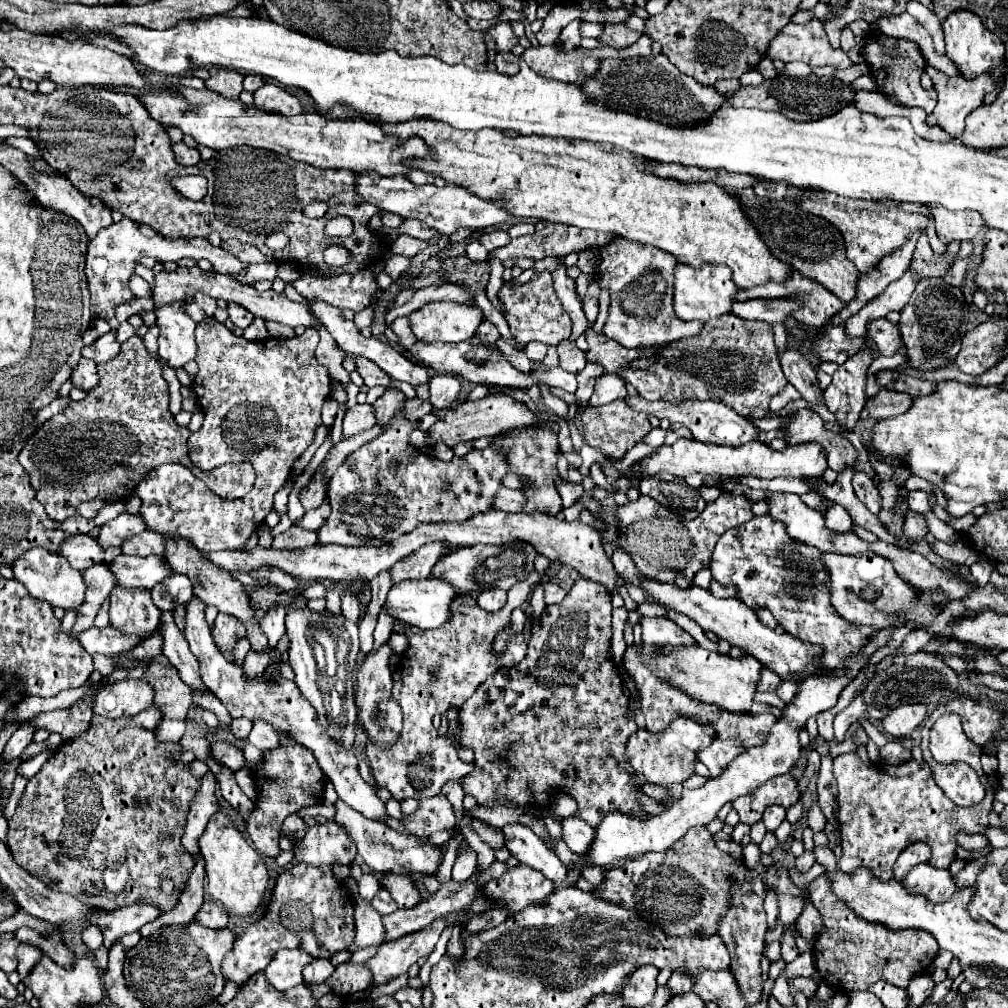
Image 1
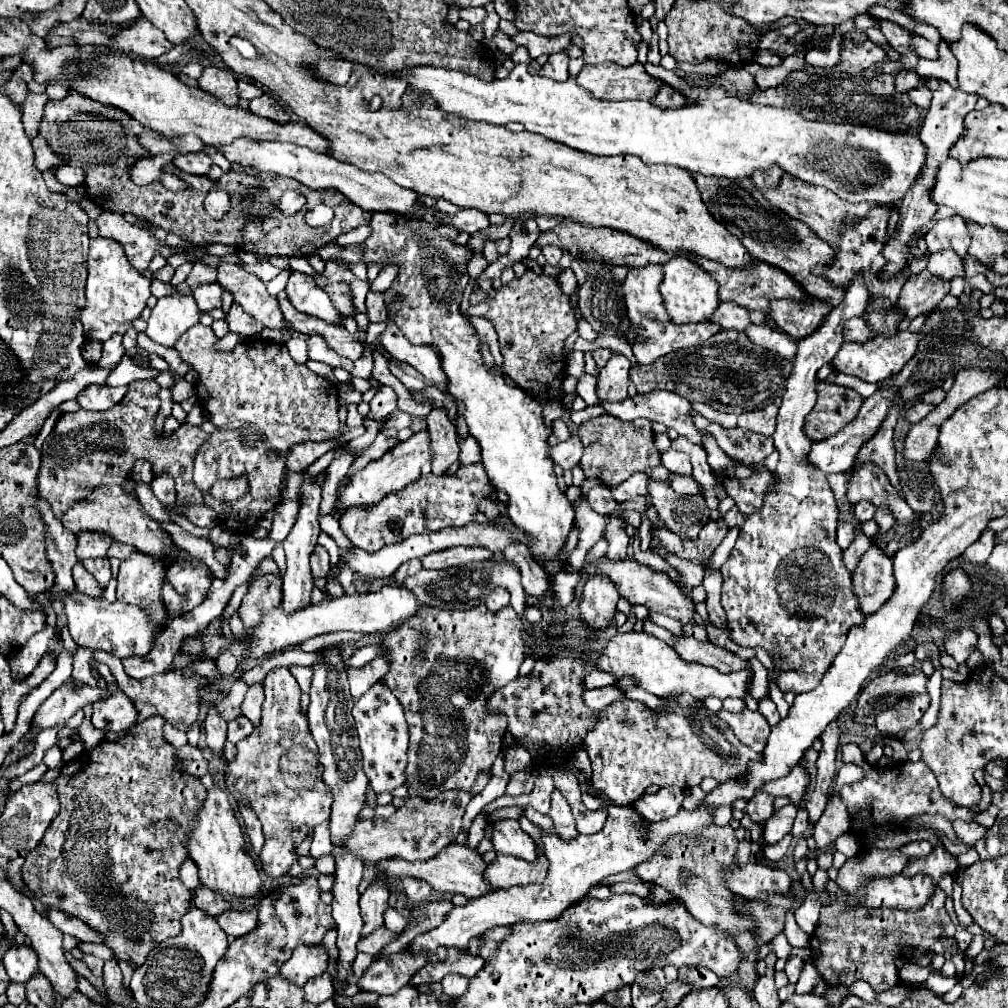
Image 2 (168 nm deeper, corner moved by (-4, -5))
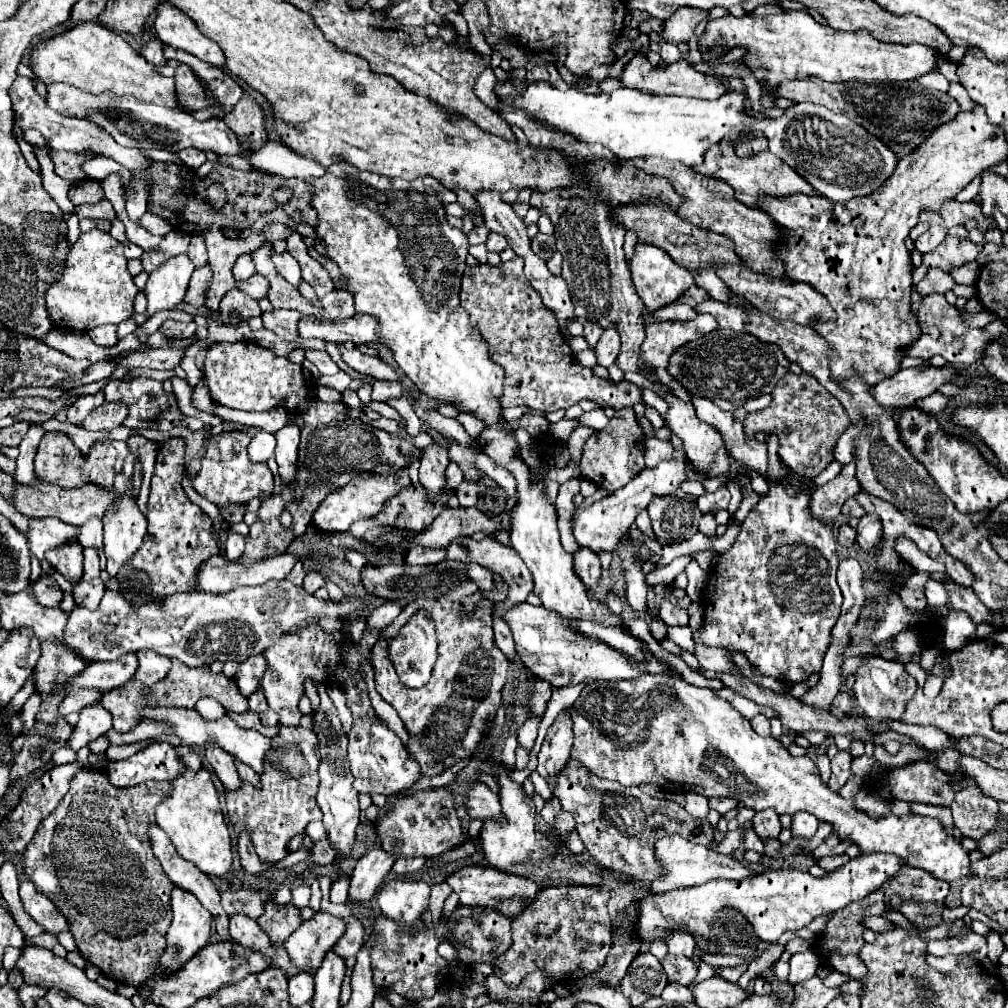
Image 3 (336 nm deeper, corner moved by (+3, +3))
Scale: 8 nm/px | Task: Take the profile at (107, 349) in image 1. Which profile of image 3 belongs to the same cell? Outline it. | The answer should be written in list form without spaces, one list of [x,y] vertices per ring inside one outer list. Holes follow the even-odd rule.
[[[106,324],[106,326],[98,326],[96,330],[88,330],[88,336],[92,338],[94,344],[98,346],[114,346],[118,342],[118,334],[116,334],[116,326],[114,324]]]

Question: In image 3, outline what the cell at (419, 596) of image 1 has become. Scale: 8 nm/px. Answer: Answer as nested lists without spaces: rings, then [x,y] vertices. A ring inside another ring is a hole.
[[[290,580],[266,582],[254,588],[240,586],[226,594],[174,594],[172,598],[164,598],[162,606],[142,602],[138,608],[120,592],[108,590],[100,610],[72,610],[64,638],[68,638],[68,646],[80,650],[88,660],[112,660],[132,650],[154,650],[188,666],[204,666],[214,660],[244,662],[254,654],[262,654],[284,632],[294,632],[302,628],[302,624],[316,622],[320,616],[350,620],[362,604],[358,598],[346,598],[342,604],[330,600],[322,602]]]

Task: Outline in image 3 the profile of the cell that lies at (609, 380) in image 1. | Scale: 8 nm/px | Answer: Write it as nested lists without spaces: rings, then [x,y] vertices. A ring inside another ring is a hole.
[[[614,326],[604,328],[604,334],[600,336],[600,340],[596,344],[598,364],[602,364],[602,366],[614,364],[618,352],[620,352],[620,334],[618,334],[618,330]]]

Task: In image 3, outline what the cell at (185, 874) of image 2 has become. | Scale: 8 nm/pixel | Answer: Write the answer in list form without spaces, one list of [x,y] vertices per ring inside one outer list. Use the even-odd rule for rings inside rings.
[[[158,825],[150,826],[148,838],[152,840],[150,846],[152,846],[156,858],[160,860],[166,876],[176,886],[192,892],[202,902],[202,906],[206,910],[210,910],[220,940],[232,942],[232,936],[228,932],[228,914],[224,914],[224,908],[220,904],[220,894],[218,894],[216,886],[212,884],[212,880],[177,853],[167,834]]]

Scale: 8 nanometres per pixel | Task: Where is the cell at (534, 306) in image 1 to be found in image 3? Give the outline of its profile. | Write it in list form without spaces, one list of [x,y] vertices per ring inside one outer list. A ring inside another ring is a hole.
[[[516,258],[500,266],[480,264],[466,268],[462,276],[460,302],[470,314],[470,324],[488,344],[492,362],[504,368],[504,392],[500,404],[528,406],[534,412],[554,412],[570,408],[580,400],[592,400],[598,406],[620,410],[642,402],[642,392],[636,384],[626,380],[612,382],[594,376],[590,368],[572,362],[568,340],[560,334],[556,318],[544,310],[540,294],[530,286],[522,272],[524,260]]]

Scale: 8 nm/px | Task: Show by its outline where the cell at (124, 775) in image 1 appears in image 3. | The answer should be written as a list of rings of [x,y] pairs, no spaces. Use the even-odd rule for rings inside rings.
[[[84,768],[72,780],[70,792],[60,806],[38,826],[24,850],[24,874],[28,874],[36,890],[48,896],[60,914],[64,914],[84,960],[96,966],[106,978],[134,988],[158,970],[158,960],[166,948],[164,936],[172,920],[168,898],[174,884],[164,874],[146,838],[148,826],[154,822],[156,802],[160,802],[164,794],[168,794],[168,782],[152,788],[144,784],[116,790],[108,786],[104,772]]]

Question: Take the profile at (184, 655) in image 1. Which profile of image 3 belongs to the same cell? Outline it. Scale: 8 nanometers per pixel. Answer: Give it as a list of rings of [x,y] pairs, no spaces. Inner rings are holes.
[[[204,750],[204,756],[206,756],[208,764],[212,766],[212,770],[216,772],[216,776],[220,778],[226,792],[242,788],[244,782],[240,780],[232,758],[228,758],[228,754],[224,754],[224,750]]]

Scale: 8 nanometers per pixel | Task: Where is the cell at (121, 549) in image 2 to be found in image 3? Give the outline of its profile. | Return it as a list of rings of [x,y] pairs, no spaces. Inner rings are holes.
[[[90,518],[86,524],[80,526],[80,532],[78,532],[78,542],[82,546],[92,546],[92,548],[98,548],[102,550],[102,520],[100,518]]]

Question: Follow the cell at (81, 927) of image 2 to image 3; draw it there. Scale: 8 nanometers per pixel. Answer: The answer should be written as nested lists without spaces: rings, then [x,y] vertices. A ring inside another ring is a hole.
[[[20,874],[18,882],[20,882],[20,898],[22,898],[22,904],[24,904],[26,912],[46,932],[58,934],[62,930],[68,930],[68,922],[64,922],[64,916],[60,912],[56,912],[56,906],[44,894],[40,894],[34,888],[34,884],[30,882],[30,878],[26,874]]]

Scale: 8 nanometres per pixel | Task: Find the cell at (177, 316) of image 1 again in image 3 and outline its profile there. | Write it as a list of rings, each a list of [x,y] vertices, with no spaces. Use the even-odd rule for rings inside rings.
[[[186,254],[172,256],[152,270],[144,290],[148,298],[148,314],[152,316],[160,310],[172,310],[172,306],[182,302],[192,272],[194,264]]]

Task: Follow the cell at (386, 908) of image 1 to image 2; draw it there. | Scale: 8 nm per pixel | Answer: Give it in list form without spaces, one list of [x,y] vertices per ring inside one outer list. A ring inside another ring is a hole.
[[[389,906],[387,912],[385,912],[385,926],[387,926],[389,930],[401,932],[401,930],[407,926],[407,918],[405,918],[399,910],[395,910],[393,906]]]

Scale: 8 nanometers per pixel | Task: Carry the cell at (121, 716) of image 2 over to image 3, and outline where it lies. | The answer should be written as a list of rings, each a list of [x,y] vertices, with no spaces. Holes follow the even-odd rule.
[[[100,702],[92,704],[92,706],[86,706],[80,712],[78,724],[74,726],[68,748],[78,752],[82,746],[94,742],[98,736],[106,734],[110,728],[112,728],[112,716],[100,706]]]

